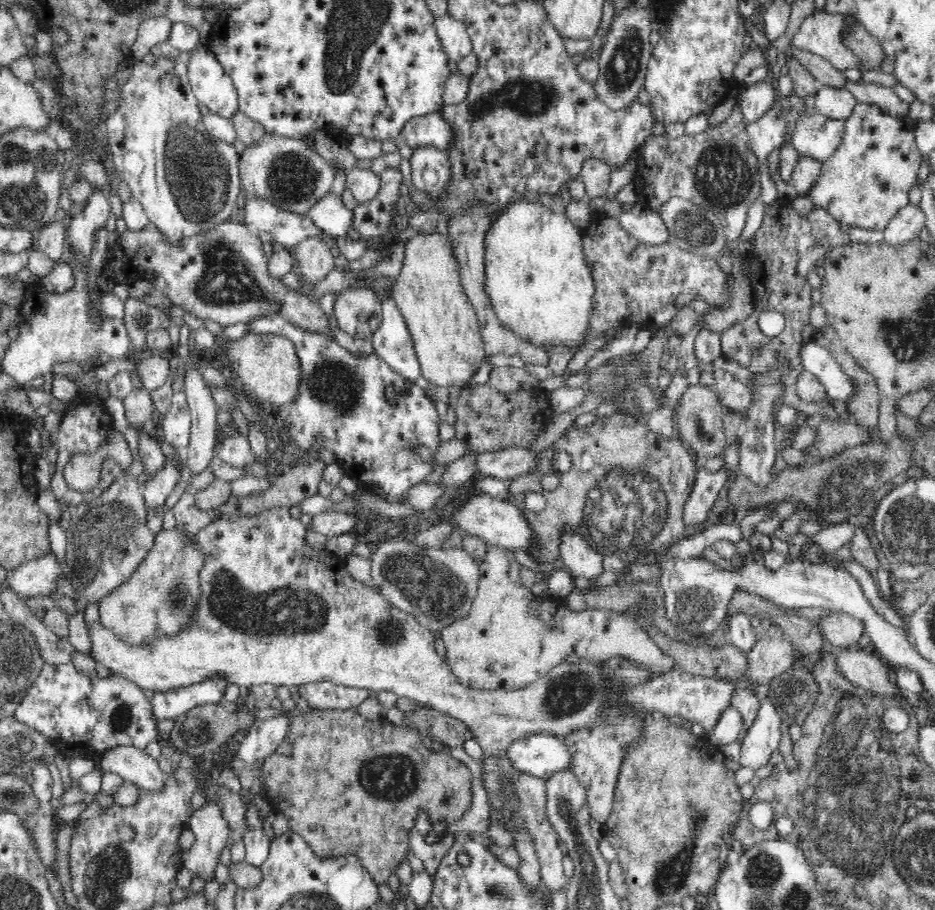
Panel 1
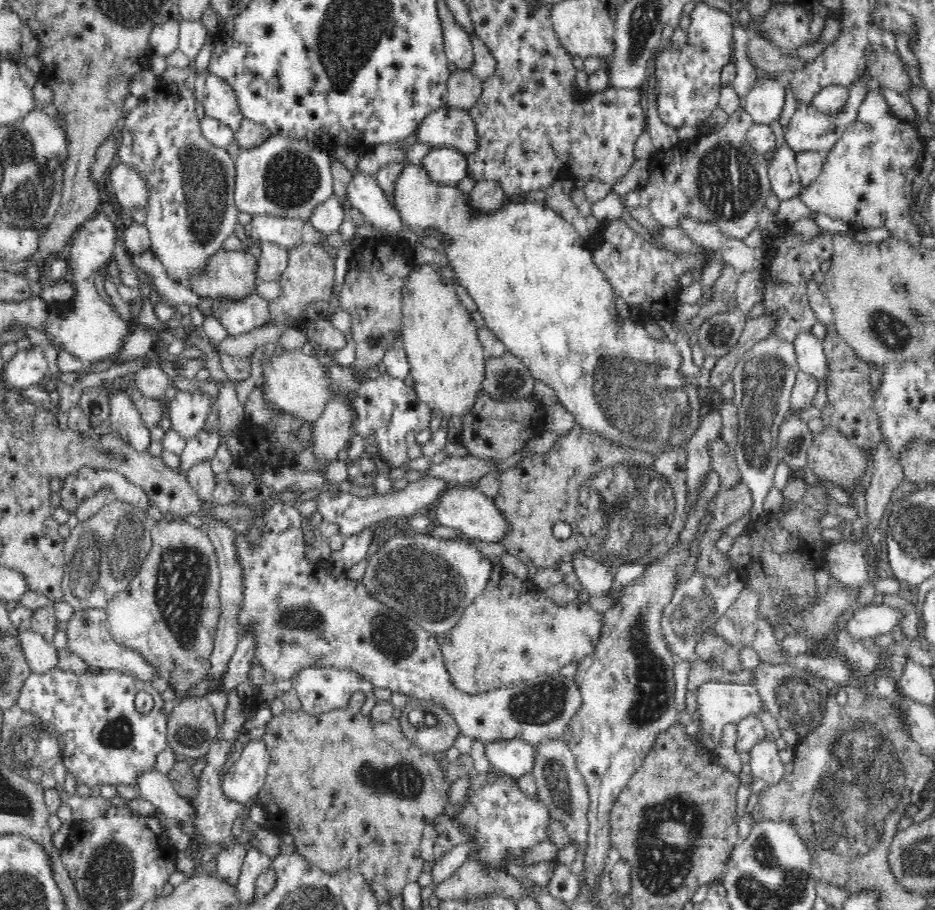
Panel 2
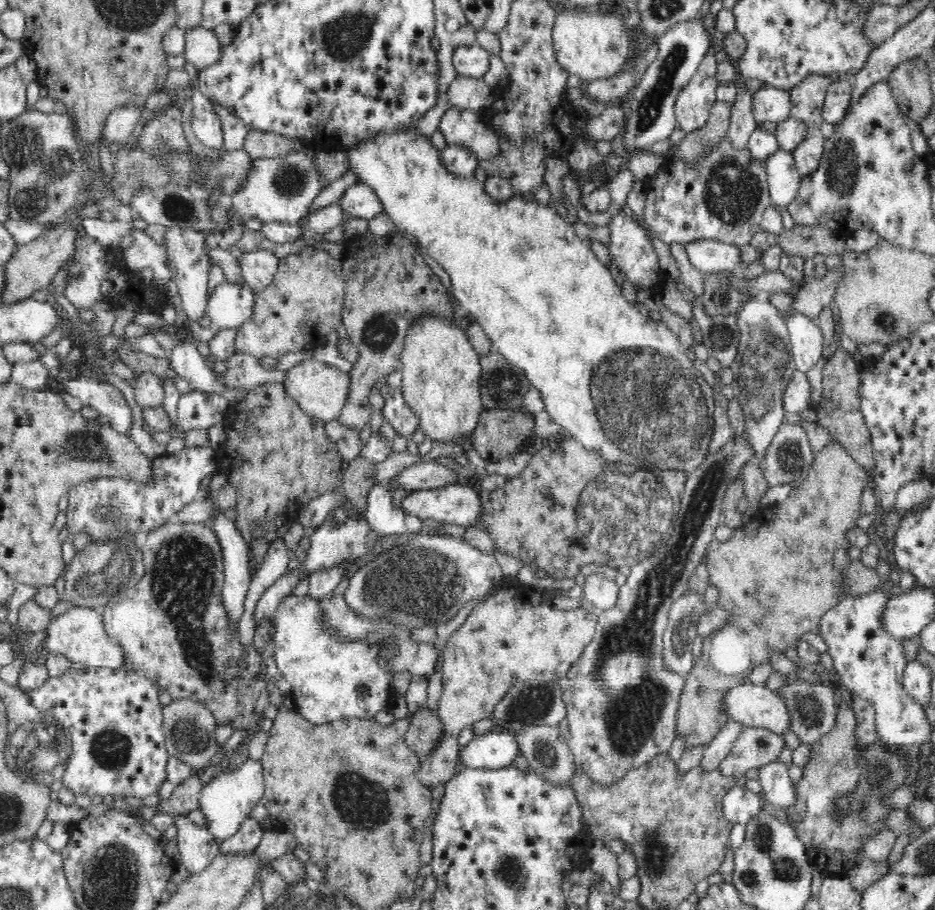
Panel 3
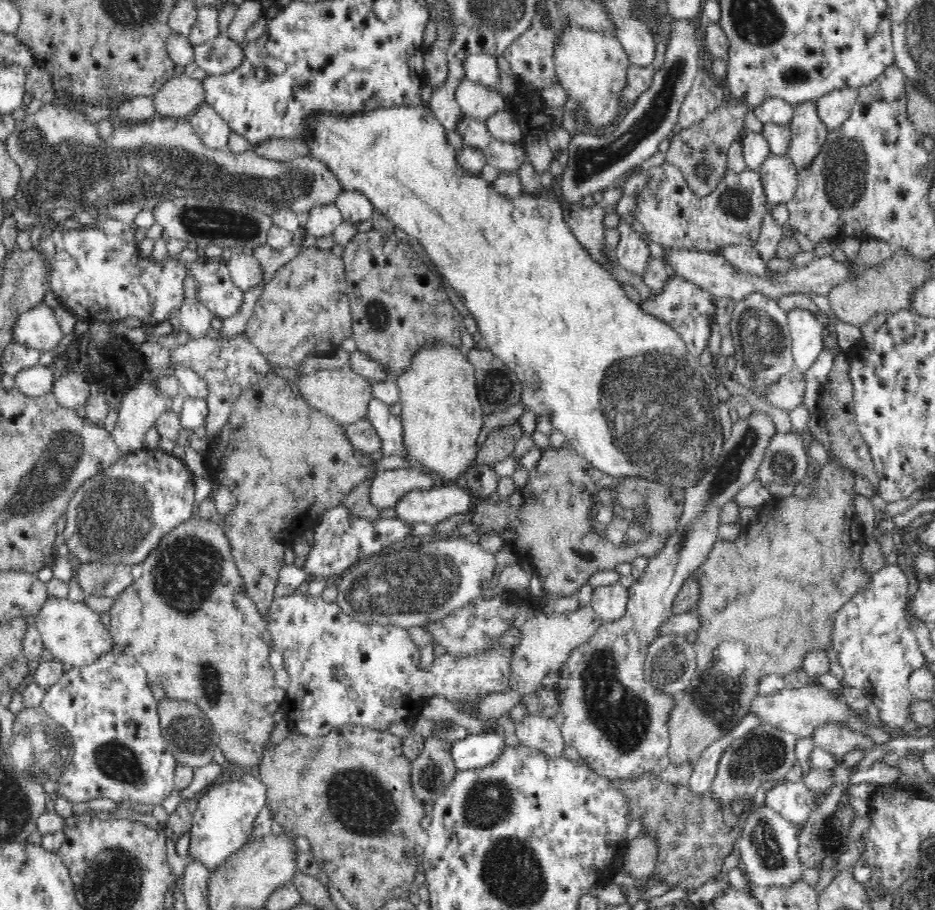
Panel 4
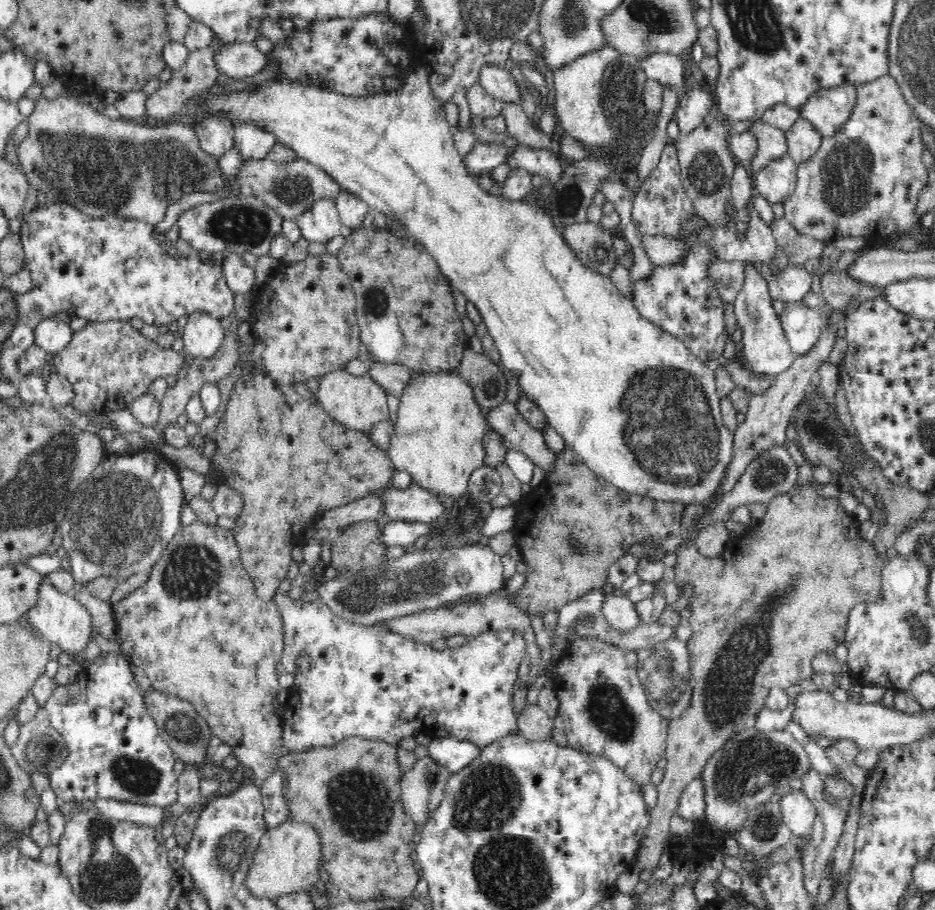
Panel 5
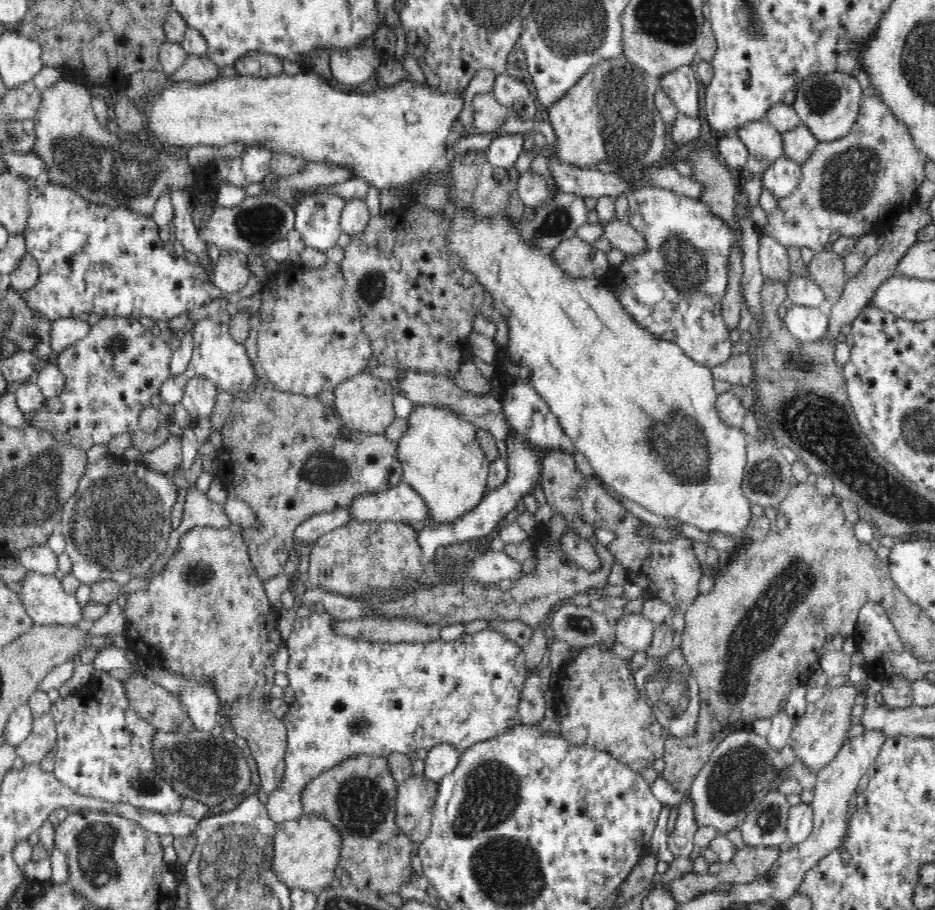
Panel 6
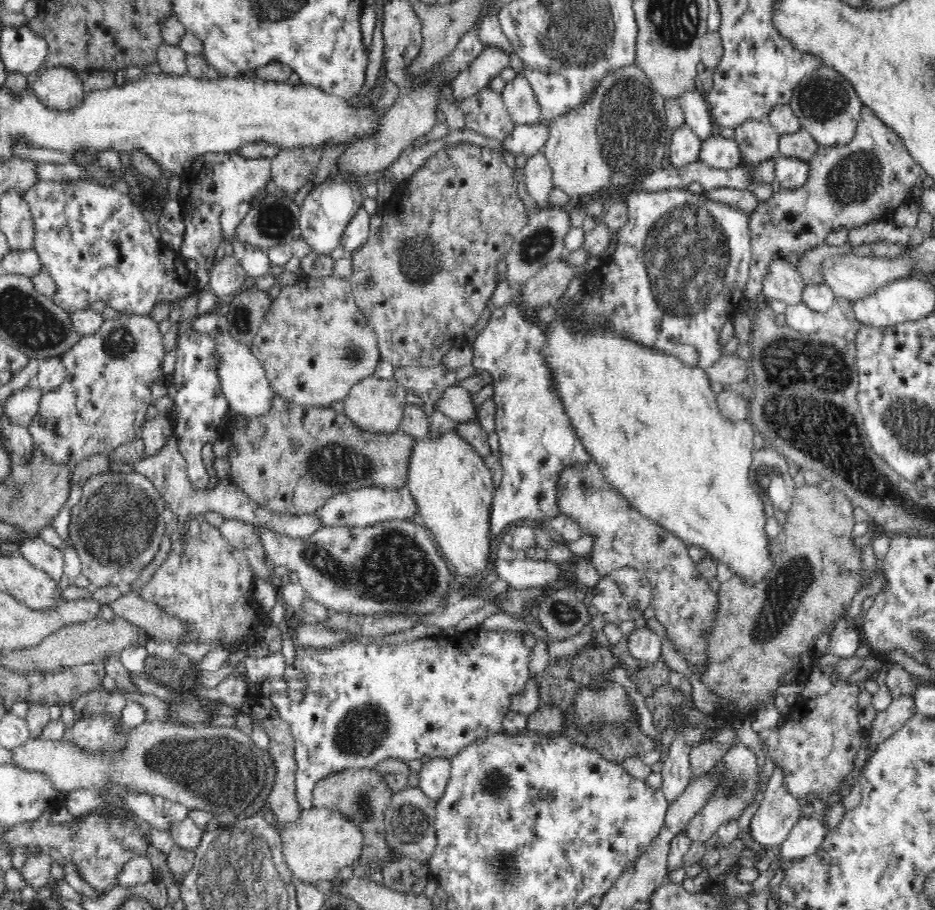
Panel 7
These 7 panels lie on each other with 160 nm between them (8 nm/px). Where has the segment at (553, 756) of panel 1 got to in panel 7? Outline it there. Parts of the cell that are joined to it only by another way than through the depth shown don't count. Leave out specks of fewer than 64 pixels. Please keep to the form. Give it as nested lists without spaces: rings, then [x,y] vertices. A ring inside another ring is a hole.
[[[434,757],[423,762],[419,771],[419,788],[437,801],[440,800],[451,775],[451,758]]]

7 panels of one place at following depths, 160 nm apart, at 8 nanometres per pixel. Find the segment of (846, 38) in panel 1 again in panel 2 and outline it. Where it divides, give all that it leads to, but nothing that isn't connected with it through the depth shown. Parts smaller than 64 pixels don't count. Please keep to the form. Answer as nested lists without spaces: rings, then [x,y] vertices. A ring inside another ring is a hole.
[[[868,43],[861,52],[862,64],[881,86],[906,95],[912,81],[897,52],[890,52],[882,44]]]

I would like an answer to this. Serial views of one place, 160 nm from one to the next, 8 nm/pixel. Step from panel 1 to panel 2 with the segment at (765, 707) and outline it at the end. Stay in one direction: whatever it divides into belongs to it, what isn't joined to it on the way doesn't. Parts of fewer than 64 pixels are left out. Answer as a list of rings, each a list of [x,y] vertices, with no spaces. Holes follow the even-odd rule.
[[[764,733],[750,748],[748,764],[753,778],[761,778],[768,785],[785,774],[784,763],[780,760],[776,739],[772,733]]]

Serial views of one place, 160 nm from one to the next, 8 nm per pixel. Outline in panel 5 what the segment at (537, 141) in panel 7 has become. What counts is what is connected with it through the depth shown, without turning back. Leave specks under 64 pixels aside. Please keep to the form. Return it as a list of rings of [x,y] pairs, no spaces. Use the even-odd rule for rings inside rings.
[[[476,142],[472,150],[465,154],[465,162],[468,172],[478,179],[484,173],[490,173],[500,163],[505,163],[509,147],[498,142]]]

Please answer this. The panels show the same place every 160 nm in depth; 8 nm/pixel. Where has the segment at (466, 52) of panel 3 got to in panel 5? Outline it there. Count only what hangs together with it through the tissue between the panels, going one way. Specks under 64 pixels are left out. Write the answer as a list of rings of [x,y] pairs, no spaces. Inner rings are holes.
[[[484,63],[477,72],[477,82],[490,96],[502,102],[520,104],[520,89],[508,70]]]

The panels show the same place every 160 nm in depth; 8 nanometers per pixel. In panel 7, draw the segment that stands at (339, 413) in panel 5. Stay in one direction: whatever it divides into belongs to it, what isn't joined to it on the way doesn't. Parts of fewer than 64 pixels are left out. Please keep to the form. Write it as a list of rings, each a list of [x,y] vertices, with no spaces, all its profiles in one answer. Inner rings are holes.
[[[376,375],[366,376],[350,388],[347,398],[343,400],[343,412],[352,424],[364,431],[394,433],[397,431],[398,423],[408,406],[406,394],[405,388],[395,379],[386,380],[386,378],[379,378]]]

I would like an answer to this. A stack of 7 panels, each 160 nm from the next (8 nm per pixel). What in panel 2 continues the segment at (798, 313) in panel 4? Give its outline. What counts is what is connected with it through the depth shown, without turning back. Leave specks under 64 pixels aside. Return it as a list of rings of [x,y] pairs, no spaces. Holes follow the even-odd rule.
[[[804,332],[796,338],[794,344],[800,371],[810,374],[816,383],[828,387],[830,368],[822,340],[818,340],[812,332]]]

